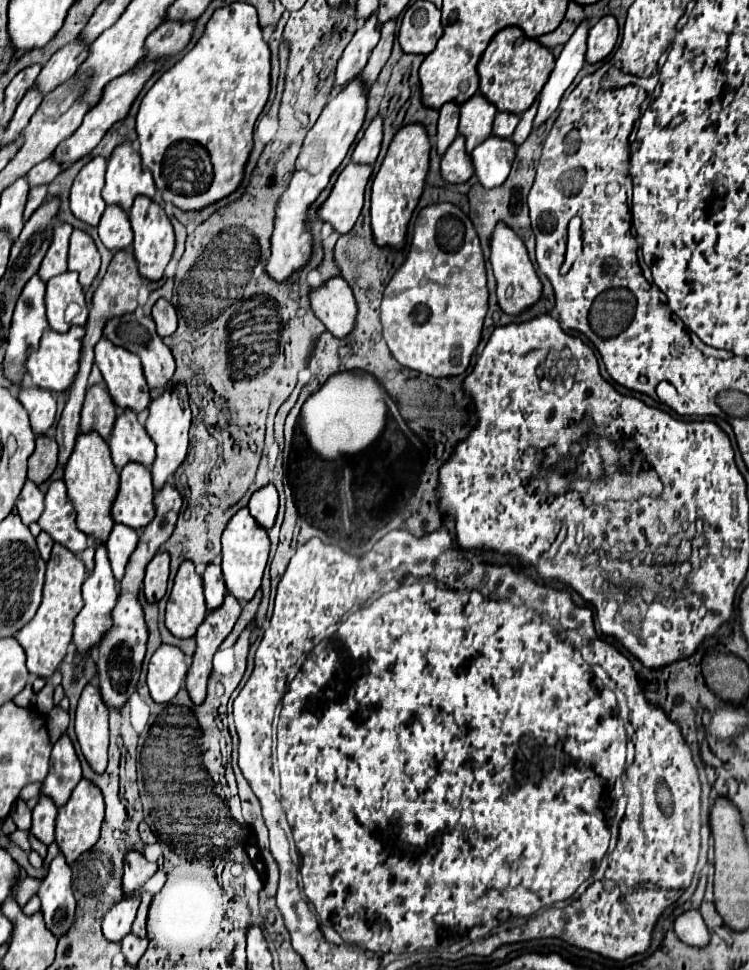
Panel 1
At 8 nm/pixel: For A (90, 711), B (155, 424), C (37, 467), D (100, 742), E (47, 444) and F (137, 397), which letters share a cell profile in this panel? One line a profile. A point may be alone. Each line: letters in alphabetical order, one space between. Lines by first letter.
A D
B
C E
F

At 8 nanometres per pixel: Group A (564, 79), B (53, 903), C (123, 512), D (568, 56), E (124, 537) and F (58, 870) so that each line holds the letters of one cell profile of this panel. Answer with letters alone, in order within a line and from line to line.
A D
B F
C
E

